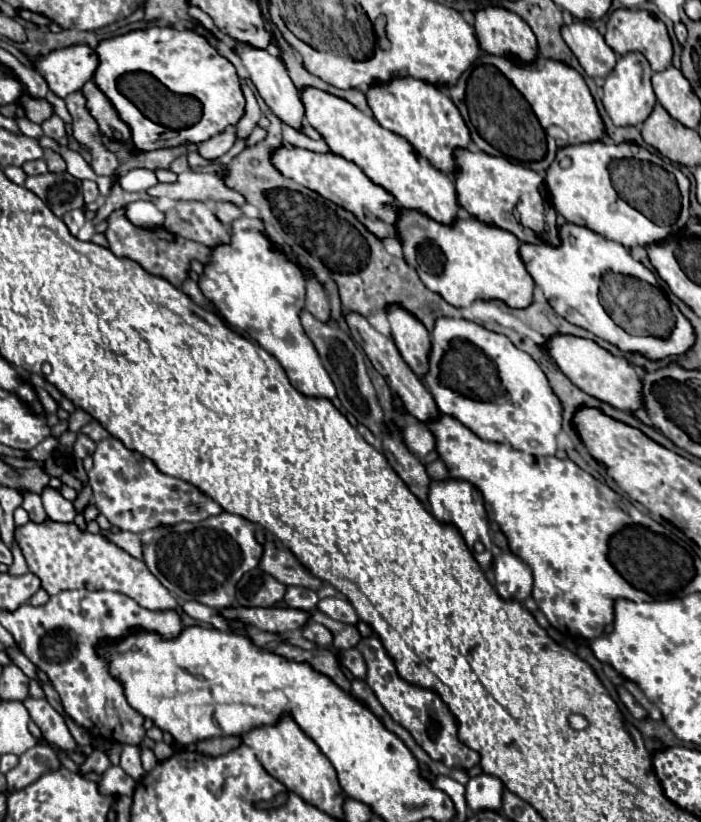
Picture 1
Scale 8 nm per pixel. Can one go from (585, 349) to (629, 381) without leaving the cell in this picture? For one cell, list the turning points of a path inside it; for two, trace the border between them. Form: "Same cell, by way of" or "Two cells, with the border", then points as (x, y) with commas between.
Same cell, by way of (609, 373)

